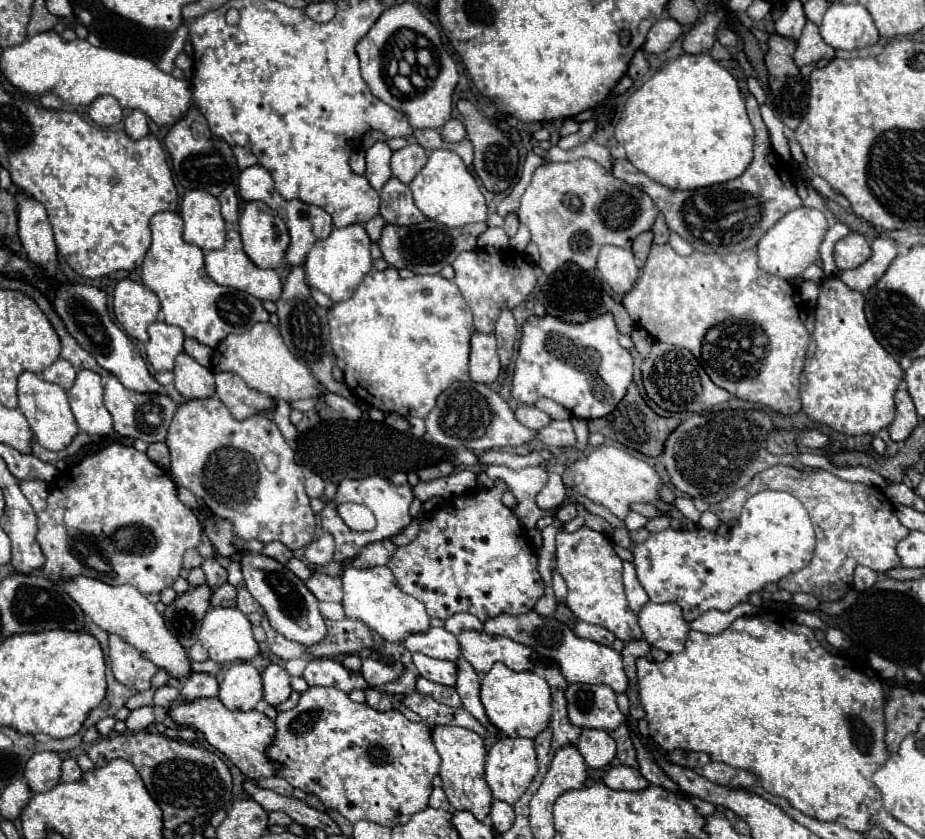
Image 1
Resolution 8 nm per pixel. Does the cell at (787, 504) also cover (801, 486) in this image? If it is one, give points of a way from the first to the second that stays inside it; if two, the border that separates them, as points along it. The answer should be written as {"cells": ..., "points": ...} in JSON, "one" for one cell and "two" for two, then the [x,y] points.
{"cells":"two","points":[[736,520],[740,517],[746,500],[752,494],[757,494],[764,490],[789,492],[804,504],[808,514],[811,516],[816,535],[814,552]]}

